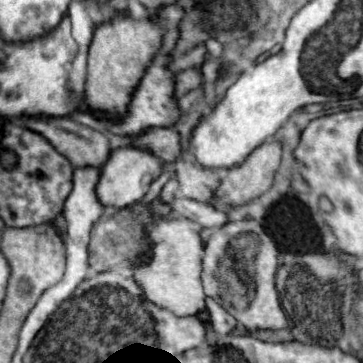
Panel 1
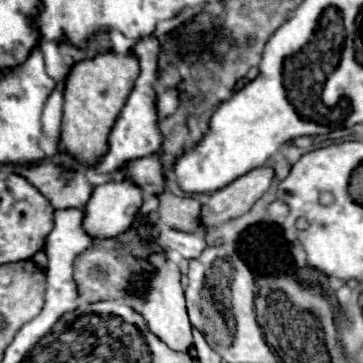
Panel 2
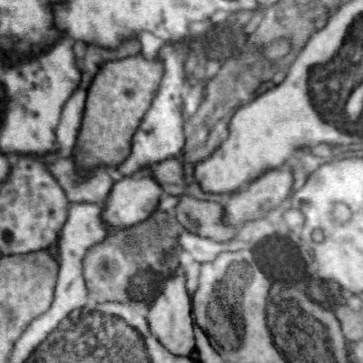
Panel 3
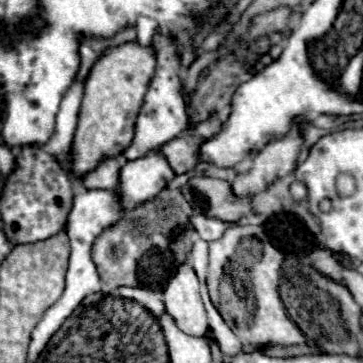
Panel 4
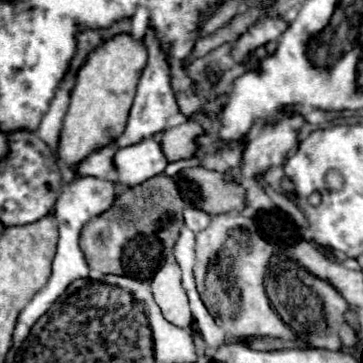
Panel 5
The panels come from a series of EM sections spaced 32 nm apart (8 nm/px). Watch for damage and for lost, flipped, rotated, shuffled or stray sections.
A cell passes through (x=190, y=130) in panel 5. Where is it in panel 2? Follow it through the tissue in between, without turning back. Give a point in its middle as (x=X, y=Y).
(x=147, y=173)

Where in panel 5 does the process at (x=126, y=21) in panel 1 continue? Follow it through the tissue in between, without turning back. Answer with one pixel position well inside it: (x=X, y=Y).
(x=106, y=85)

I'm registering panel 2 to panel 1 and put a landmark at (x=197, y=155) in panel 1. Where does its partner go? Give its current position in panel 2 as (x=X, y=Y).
(x=177, y=183)

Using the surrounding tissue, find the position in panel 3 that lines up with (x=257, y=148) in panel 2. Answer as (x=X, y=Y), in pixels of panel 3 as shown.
(x=273, y=153)

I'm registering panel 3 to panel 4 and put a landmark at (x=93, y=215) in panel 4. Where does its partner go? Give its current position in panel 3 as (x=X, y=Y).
(x=87, y=229)

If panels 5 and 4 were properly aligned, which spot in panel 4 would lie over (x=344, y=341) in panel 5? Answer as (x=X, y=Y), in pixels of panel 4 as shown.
(x=361, y=345)

